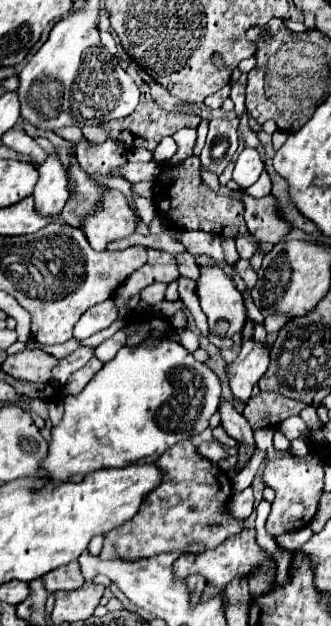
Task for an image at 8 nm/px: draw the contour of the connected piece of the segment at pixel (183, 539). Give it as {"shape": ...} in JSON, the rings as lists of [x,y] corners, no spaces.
{"shape":[[[190,440],[178,442],[156,462],[162,470],[162,482],[144,498],[138,514],[122,526],[110,530],[100,552],[102,560],[140,560],[170,550],[182,550],[190,544],[204,544],[214,550],[226,538],[242,532],[242,522],[226,510],[230,500],[230,478],[210,460],[202,458]]]}

